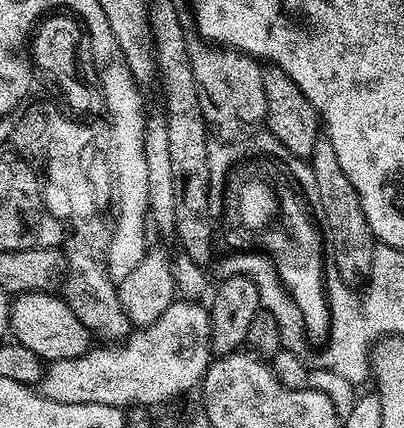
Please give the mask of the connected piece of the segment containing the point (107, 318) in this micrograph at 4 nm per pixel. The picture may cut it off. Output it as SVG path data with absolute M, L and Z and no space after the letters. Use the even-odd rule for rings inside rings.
M81 245L63 247L63 298L65 304L83 321L83 325L101 341L123 341L129 336L131 324L127 313L119 305L117 284L109 275L109 247L99 249L99 271L95 271L95 263L91 257L85 259ZM103 253L103 257L101 257Z

